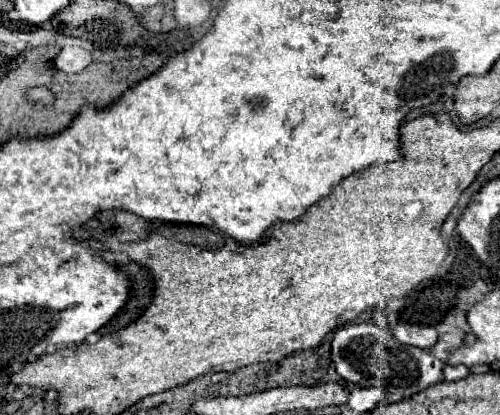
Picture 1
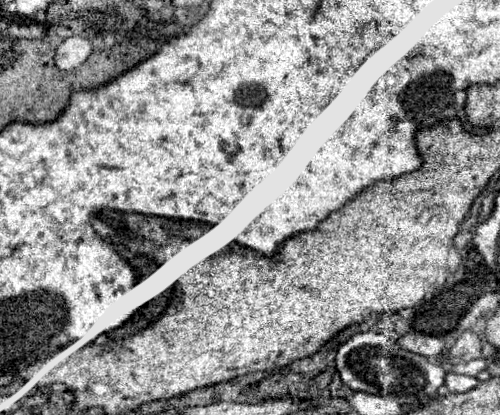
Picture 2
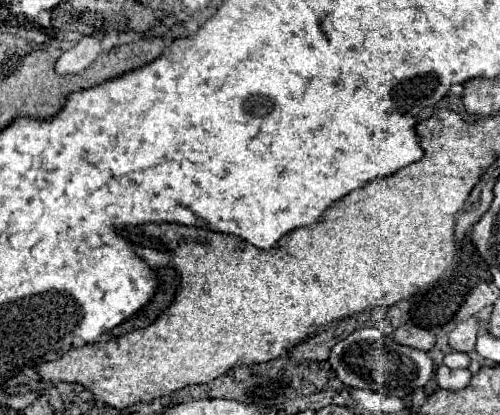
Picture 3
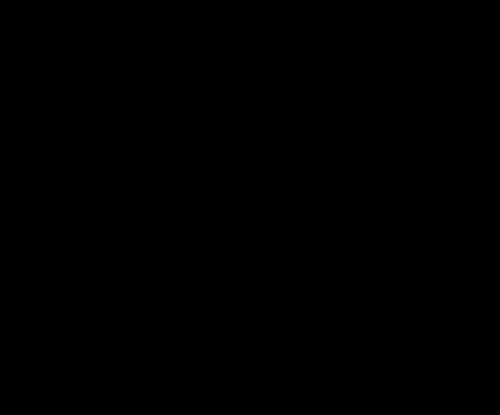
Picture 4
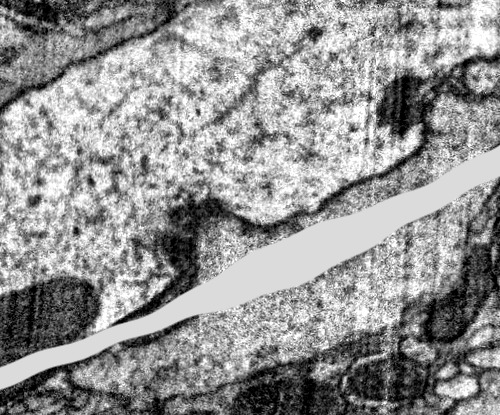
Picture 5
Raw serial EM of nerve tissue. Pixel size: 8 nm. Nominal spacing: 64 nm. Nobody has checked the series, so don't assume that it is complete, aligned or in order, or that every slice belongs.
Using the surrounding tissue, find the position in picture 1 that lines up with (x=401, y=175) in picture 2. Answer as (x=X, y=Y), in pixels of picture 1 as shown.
(x=393, y=166)

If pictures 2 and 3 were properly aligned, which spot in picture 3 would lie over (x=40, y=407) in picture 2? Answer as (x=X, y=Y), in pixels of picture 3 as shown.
(x=39, y=405)

